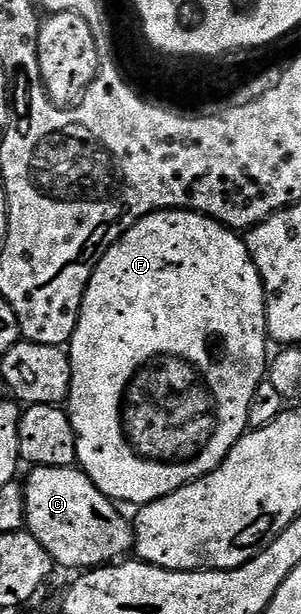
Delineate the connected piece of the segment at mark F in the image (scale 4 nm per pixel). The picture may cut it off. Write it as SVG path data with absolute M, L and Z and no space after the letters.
M155 211L138 220L106 254L100 256L100 260L97 261L94 273L88 282L88 288L84 294L82 309L80 310L80 320L76 326L76 332L72 335L72 342L70 344L72 384L68 390L66 410L68 414L72 416L72 424L76 430L76 457L79 466L82 468L84 474L90 477L92 484L98 488L104 496L120 505L125 505L124 503L136 503L135 505L153 503L155 499L166 497L170 493L174 493L194 481L206 477L214 469L218 469L218 465L224 463L224 458L228 456L230 449L234 449L236 442L249 430L248 414L250 413L250 401L254 397L254 389L258 389L258 385L265 382L266 372L270 367L270 354L268 355L270 340L268 337L268 326L266 325L267 308L268 305L264 301L264 283L260 279L258 269L250 257L247 242L245 242L237 232L233 231L231 227L223 227L219 221L211 219L209 215L199 215L196 211Z

